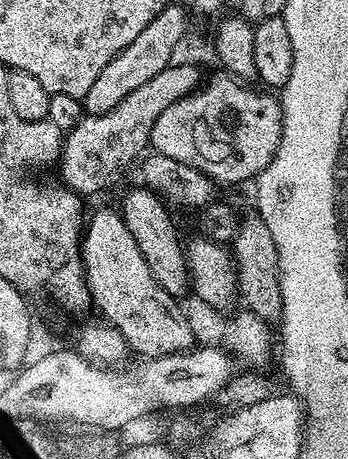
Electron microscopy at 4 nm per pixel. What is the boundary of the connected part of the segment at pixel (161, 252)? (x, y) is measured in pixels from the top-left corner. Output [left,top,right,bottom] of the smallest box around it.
[118,186,192,298]

